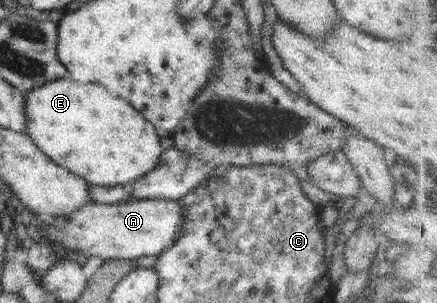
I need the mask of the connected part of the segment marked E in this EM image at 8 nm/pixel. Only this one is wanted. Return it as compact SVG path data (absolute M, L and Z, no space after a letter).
M71 77L41 84L24 93L25 113L28 117L25 133L52 162L72 174L100 186L128 185L157 167L162 154L160 136L155 127L127 100L114 97L100 84L82 84Z

